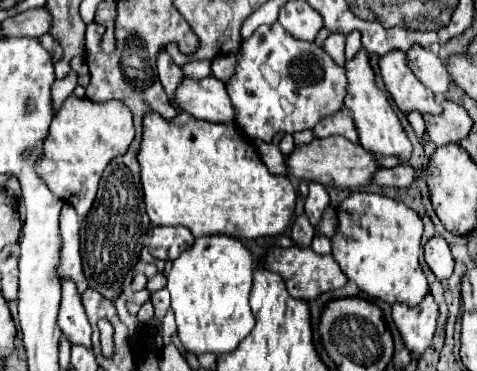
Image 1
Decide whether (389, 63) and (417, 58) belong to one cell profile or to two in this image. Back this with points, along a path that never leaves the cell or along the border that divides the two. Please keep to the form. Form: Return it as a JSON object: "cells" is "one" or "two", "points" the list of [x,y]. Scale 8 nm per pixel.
{"cells":"two","points":[[406,53],[406,62],[414,76],[421,80],[422,84],[432,90],[438,97]]}

